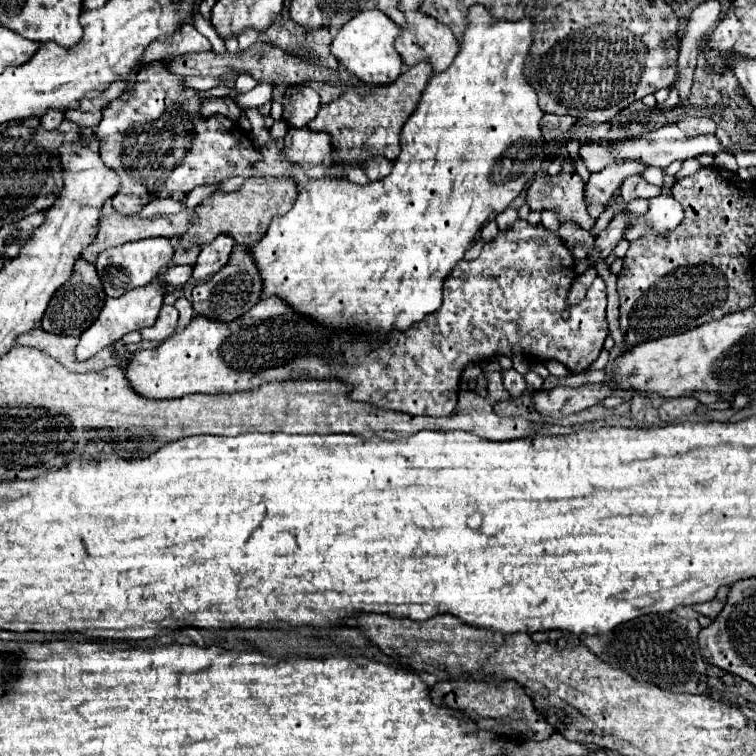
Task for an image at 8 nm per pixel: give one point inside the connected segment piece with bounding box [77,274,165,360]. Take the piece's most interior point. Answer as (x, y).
(138, 308)

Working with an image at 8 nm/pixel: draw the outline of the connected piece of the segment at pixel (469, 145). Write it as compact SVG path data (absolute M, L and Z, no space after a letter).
M473 4L467 10L467 26L465 32L461 36L459 42L459 52L453 60L453 64L443 70L443 72L433 72L433 76L429 78L421 100L415 108L415 112L409 116L409 120L405 122L403 130L401 130L401 154L393 160L393 168L391 174L369 182L365 186L351 182L345 176L331 176L331 164L323 166L325 174L317 180L307 178L307 170L297 166L297 164L285 164L285 160L281 160L281 146L283 140L273 140L271 138L271 130L265 126L265 116L259 112L259 108L243 108L243 114L247 116L247 120L251 122L251 132L249 138L255 144L255 148L261 154L261 160L257 164L253 164L253 170L265 172L265 174L281 174L281 176L295 176L303 188L299 191L297 199L293 204L293 208L283 214L283 218L273 218L267 234L251 248L251 254L261 270L261 278L263 278L263 296L283 296L283 300L287 304L291 304L297 312L303 312L307 316L311 316L315 322L319 324L329 324L329 326L337 326L337 328L345 328L345 324L351 324L359 330L365 330L369 334L373 334L373 338L381 338L385 336L391 328L397 330L405 330L409 328L409 324L415 324L419 320L423 320L427 314L435 312L441 306L441 286L443 280L449 276L449 272L453 270L453 266L463 260L463 254L473 246L475 238L479 236L479 230L489 222L495 220L495 216L499 212L503 212L517 196L519 192L525 188L527 182L531 182L535 176L545 172L547 166L547 156L545 156L545 138L541 134L541 120L545 116L545 112L539 108L537 104L537 94L533 90L533 86L529 84L527 76L525 76L525 62L529 58L529 50L531 50L531 42L533 42L533 20L529 16L511 22L511 20L497 20L485 6L481 4Z

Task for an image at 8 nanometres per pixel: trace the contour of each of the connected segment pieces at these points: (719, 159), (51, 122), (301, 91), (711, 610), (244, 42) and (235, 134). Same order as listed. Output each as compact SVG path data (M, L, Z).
M720 152L715 157L715 166L726 170L737 172L739 166L736 162L735 156L726 152Z
M51 110L51 112L47 112L45 116L41 116L41 126L45 128L45 130L55 130L55 128L59 128L59 124L65 120L65 116L63 116L63 112L59 112L59 110Z
M309 84L291 86L291 100L287 106L283 106L283 120L289 126L301 128L305 126L319 110L319 94Z
M727 586L719 588L719 592L717 592L717 596L715 596L713 600L709 600L709 602L703 602L703 604L695 604L693 608L695 608L699 614L705 614L705 616L709 616L709 618L715 618L715 616L721 612L721 608L725 606L727 590L729 590Z
M249 28L249 30L243 30L239 36L239 50L251 50L255 44L261 44L263 42L263 34L259 34L257 30Z
M155 60L143 66L137 74L133 96L127 100L113 100L109 108L103 110L103 120L97 126L95 138L101 144L99 152L103 162L121 180L121 188L113 196L113 208L119 214L139 212L141 206L157 198L179 200L201 184L219 184L231 176L249 176L249 166L259 160L257 150L231 118L221 114L209 118L201 116L199 110L203 102L205 100L199 98L199 92L195 88L187 88L183 84L183 78L171 72L163 60Z

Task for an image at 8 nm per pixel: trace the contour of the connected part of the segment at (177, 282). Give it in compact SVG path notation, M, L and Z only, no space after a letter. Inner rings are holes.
M187 264L185 266L169 266L163 280L173 290L177 286L183 286L191 278L191 272L193 272L193 266L187 266Z

